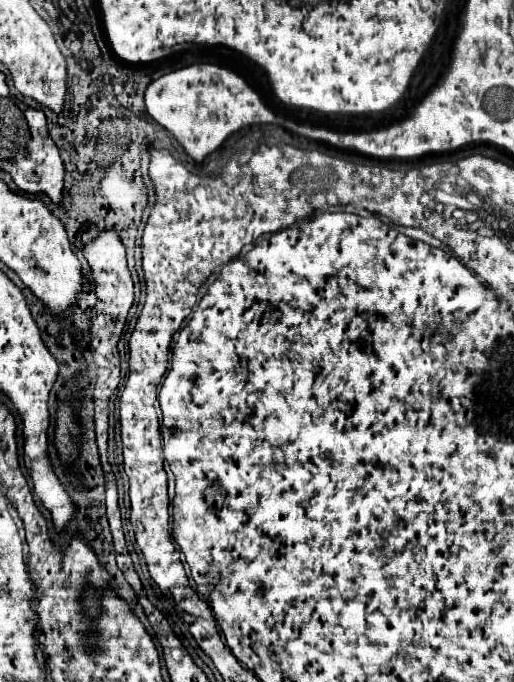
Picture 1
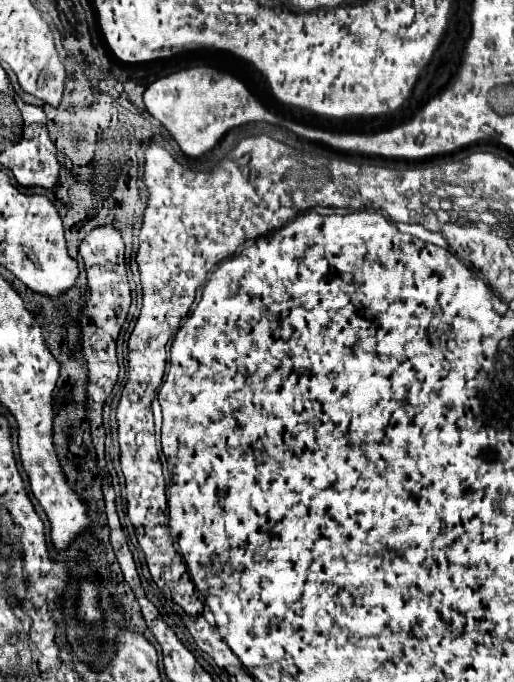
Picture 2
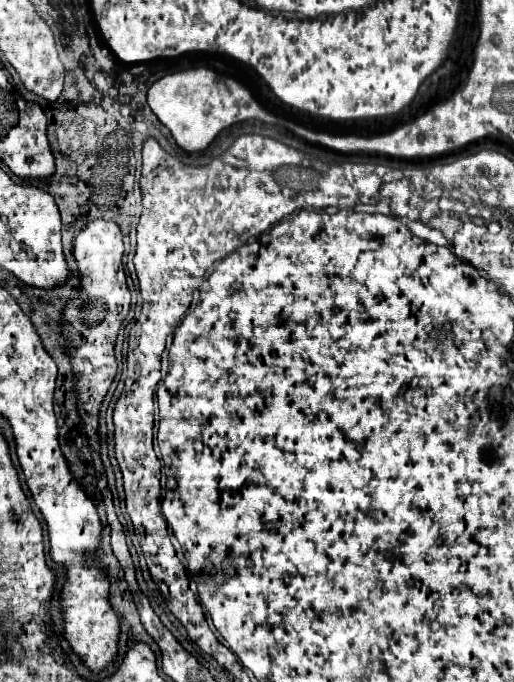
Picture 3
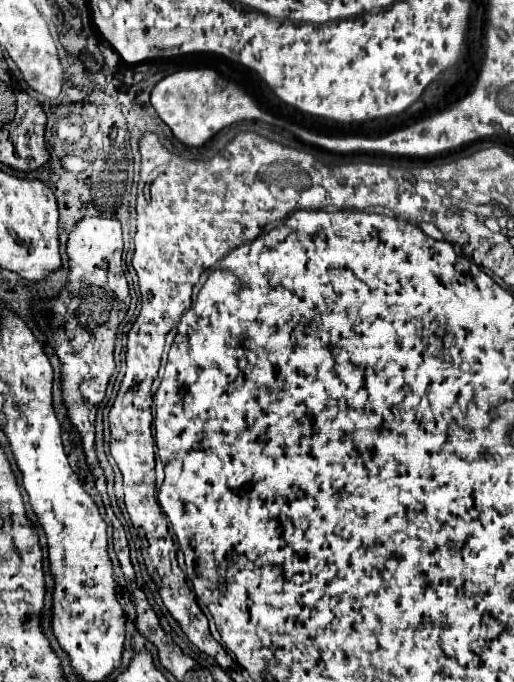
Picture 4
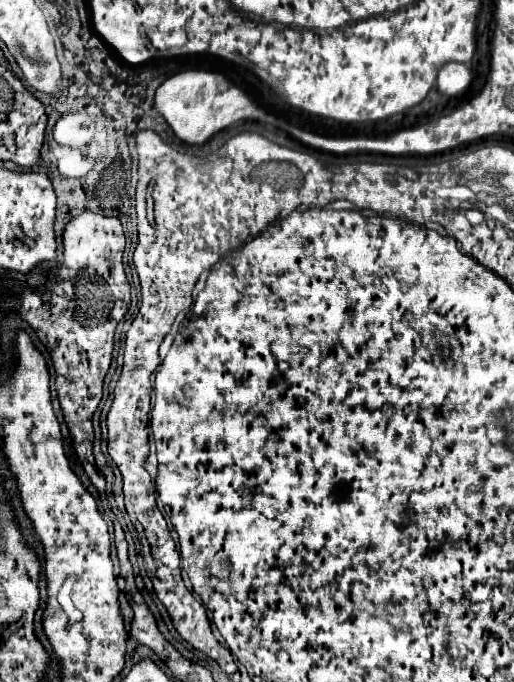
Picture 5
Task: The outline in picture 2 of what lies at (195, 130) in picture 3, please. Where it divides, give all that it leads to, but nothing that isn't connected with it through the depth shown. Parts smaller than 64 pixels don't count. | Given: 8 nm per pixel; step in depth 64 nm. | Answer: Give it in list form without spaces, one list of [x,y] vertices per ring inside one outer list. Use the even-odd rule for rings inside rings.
[[[194,66],[168,74],[152,82],[144,92],[148,112],[162,122],[180,150],[192,158],[212,150],[230,128],[248,122],[276,122],[276,116],[256,98],[239,78],[210,66]]]

